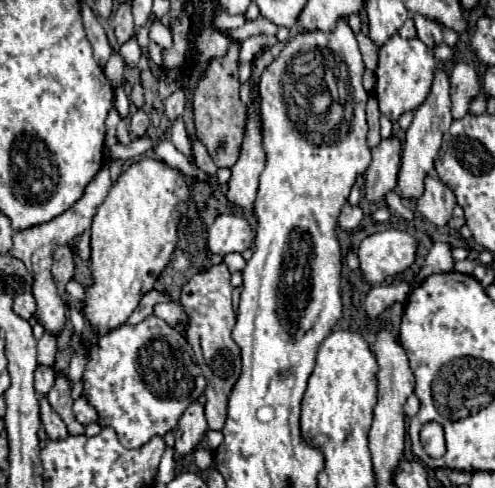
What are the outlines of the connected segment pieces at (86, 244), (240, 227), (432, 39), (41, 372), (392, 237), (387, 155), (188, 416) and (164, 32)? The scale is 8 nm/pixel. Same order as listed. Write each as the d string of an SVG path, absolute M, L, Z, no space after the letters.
M84 231L78 245L78 257L82 261L90 261L90 231Z
M218 215L208 229L208 249L216 255L242 253L250 249L254 241L252 229L244 217Z
M414 13L412 19L414 19L416 31L418 31L418 39L420 39L422 43L426 43L428 47L434 47L434 45L440 45L440 43L442 43L442 29L440 29L436 23L424 19L424 17L418 15L418 13Z
M40 365L36 369L36 385L34 385L36 393L46 395L52 389L52 385L54 385L54 371L50 367L46 367L46 365Z
M398 229L366 237L358 249L364 279L370 285L378 285L384 277L408 271L416 259L416 247L418 241L410 233Z
M382 139L380 147L372 151L372 163L366 169L364 197L368 203L380 203L398 185L400 169L400 141Z
M194 401L190 403L190 407L184 411L178 429L176 429L176 457L188 455L198 443L200 439L206 435L208 431L208 423L204 417L204 405L202 401Z
M154 19L154 23L152 23L152 27L150 27L150 39L154 41L154 43L158 43L162 49L172 49L172 33L170 33L170 29L168 27L164 27L158 19Z

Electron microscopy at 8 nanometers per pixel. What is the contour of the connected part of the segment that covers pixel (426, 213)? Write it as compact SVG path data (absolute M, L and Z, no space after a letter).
M432 173L426 175L424 193L416 199L416 211L434 225L442 227L448 223L454 207L456 207L454 191L448 185L444 185L436 175Z

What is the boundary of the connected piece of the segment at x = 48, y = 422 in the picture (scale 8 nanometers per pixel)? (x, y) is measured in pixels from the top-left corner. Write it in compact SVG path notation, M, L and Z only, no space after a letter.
M46 397L40 399L40 419L42 419L42 425L44 425L50 439L64 439L64 435L68 435L64 421L52 409L52 405L48 403Z

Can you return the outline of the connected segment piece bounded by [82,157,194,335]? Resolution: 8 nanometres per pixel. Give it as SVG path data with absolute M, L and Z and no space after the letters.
M148 157L124 169L118 181L112 185L104 203L98 207L98 213L94 215L94 223L92 223L90 269L92 269L94 281L86 289L88 299L82 311L84 319L100 335L106 335L108 331L122 325L130 317L130 313L138 307L140 299L154 289L154 283L158 281L160 273L172 261L172 255L178 247L178 225L180 225L180 219L186 215L192 197L194 197L192 183L188 183L186 177L178 169L168 167L164 161L148 159Z

